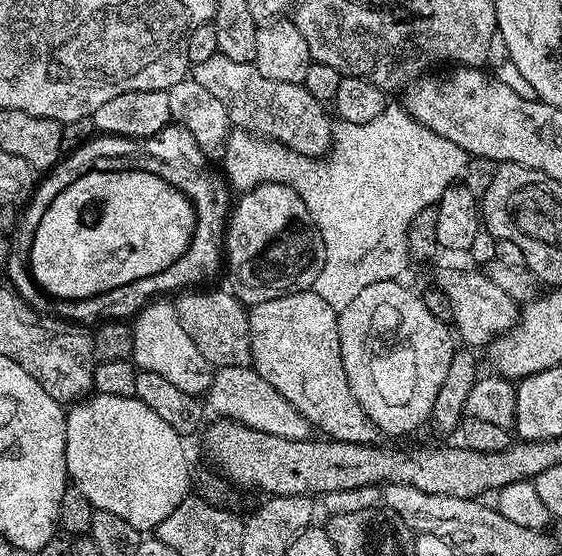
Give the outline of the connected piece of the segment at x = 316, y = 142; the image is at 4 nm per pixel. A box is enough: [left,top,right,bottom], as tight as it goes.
[192,52,332,158]

